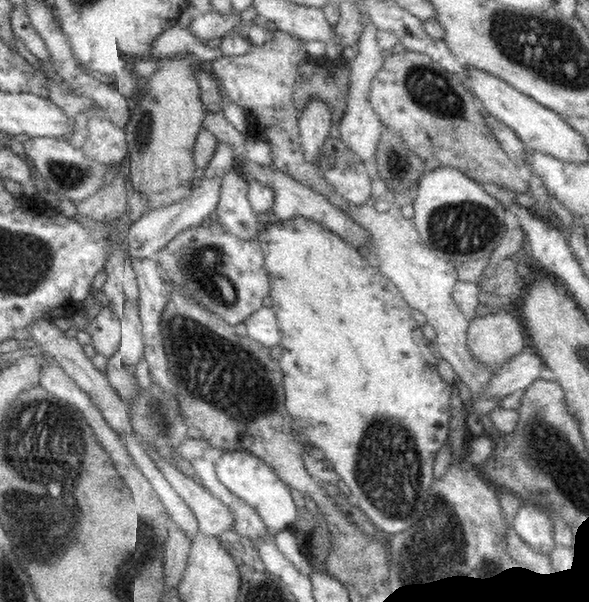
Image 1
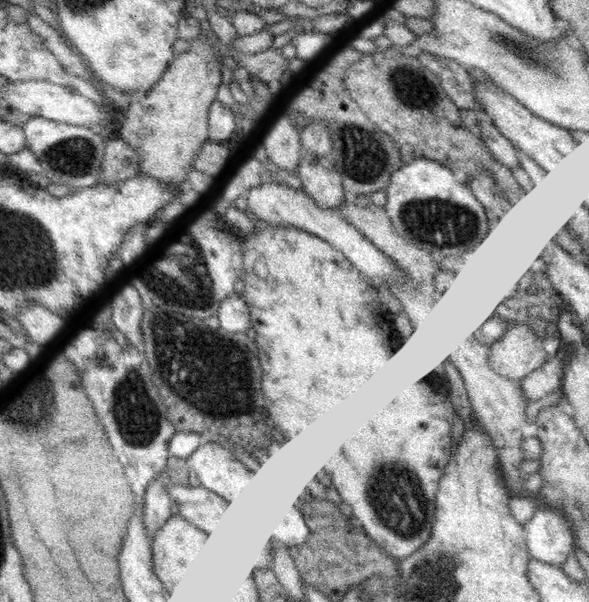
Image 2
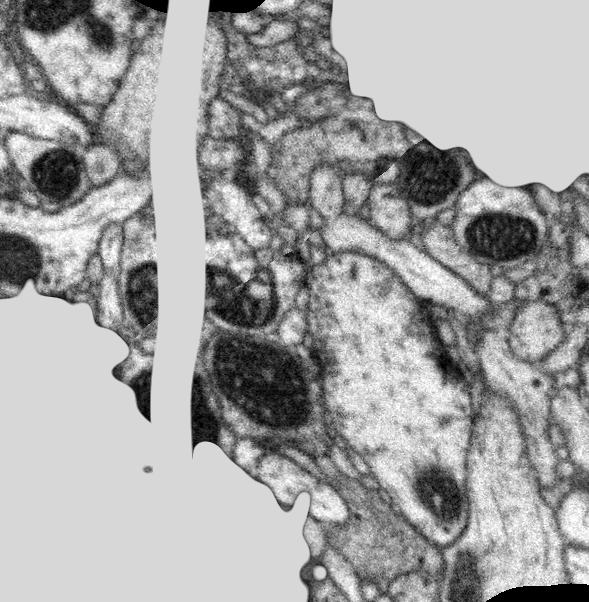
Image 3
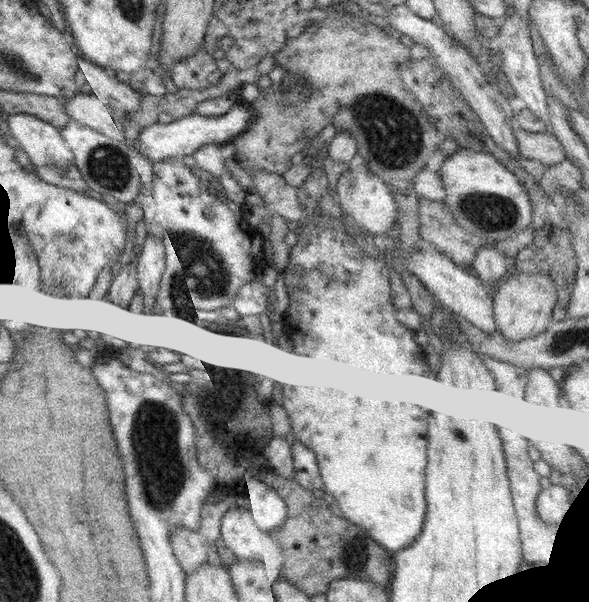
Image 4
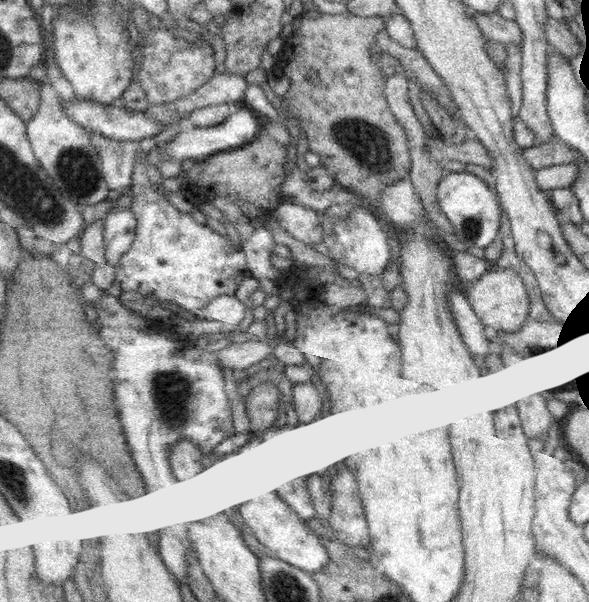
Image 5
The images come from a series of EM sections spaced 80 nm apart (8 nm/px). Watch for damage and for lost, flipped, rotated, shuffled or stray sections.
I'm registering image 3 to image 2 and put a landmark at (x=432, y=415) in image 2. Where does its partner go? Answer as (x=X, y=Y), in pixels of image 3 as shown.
(x=455, y=404)

